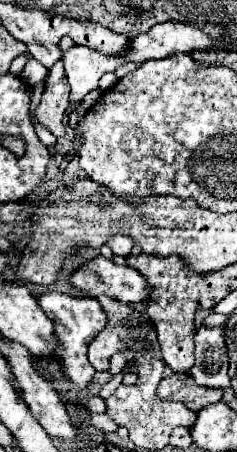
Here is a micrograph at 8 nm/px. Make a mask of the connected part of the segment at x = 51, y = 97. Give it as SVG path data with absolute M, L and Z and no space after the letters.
M57 60L57 64L49 70L49 76L45 80L45 90L35 110L35 118L39 124L43 124L58 138L66 134L65 126L61 122L61 114L69 106L70 92L71 88L65 75L63 62Z

